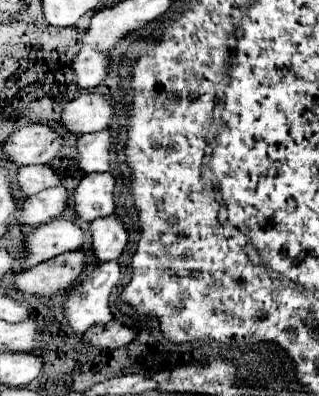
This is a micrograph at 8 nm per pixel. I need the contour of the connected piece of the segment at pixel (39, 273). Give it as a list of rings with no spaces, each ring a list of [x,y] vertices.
[[[74,250],[54,256],[34,268],[16,274],[16,290],[26,296],[54,296],[66,292],[84,270],[84,252]]]

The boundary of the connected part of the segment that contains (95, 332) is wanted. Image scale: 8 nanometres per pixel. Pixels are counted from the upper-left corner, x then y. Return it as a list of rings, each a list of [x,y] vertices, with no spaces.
[[[112,320],[108,324],[94,324],[88,328],[88,332],[82,334],[84,342],[88,342],[100,350],[116,350],[116,348],[132,342],[134,336],[136,336],[136,332],[128,326],[124,326],[120,320]]]

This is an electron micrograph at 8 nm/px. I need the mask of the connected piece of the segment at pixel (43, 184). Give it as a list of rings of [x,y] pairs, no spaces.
[[[24,166],[18,172],[18,186],[24,192],[24,196],[32,196],[44,188],[62,184],[64,178],[64,170],[52,170],[50,166]]]

